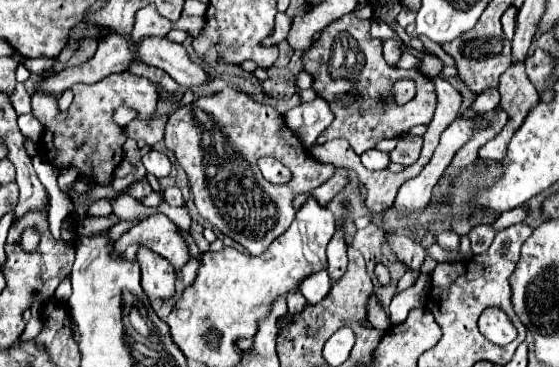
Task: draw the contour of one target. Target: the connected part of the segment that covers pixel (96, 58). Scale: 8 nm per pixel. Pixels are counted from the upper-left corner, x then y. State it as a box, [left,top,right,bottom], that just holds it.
[37,35,207,95]

